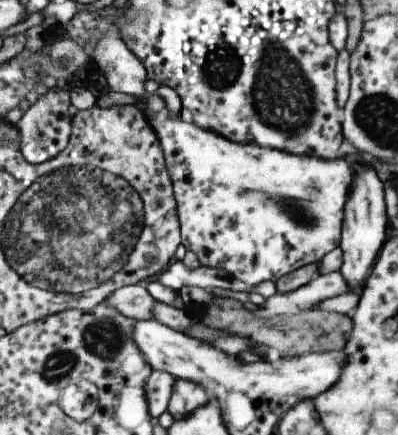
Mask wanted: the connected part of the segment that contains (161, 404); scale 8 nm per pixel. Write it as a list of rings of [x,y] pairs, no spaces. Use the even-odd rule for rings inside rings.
[[[153,369],[148,375],[144,390],[148,410],[153,418],[158,419],[161,414],[167,411],[168,402],[170,402],[172,390],[174,390],[174,382],[176,382],[176,378],[166,371]]]

